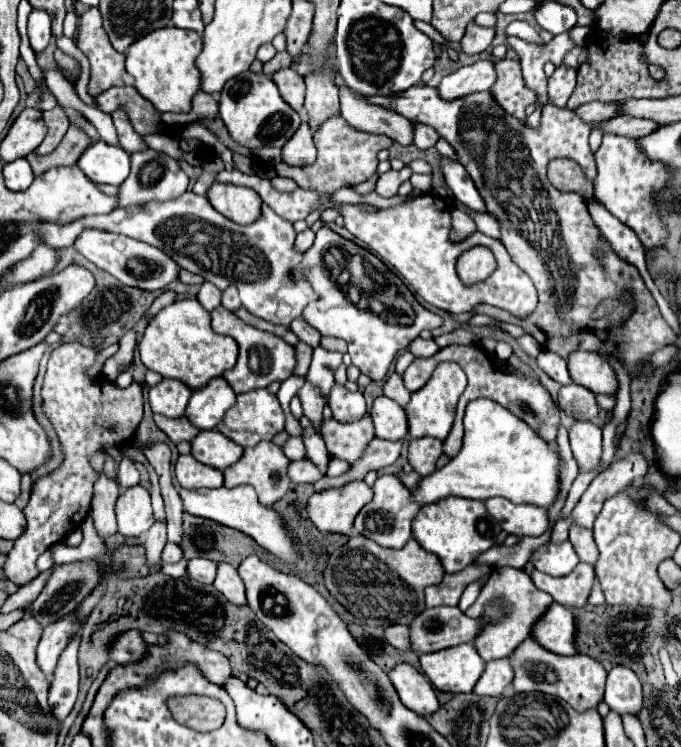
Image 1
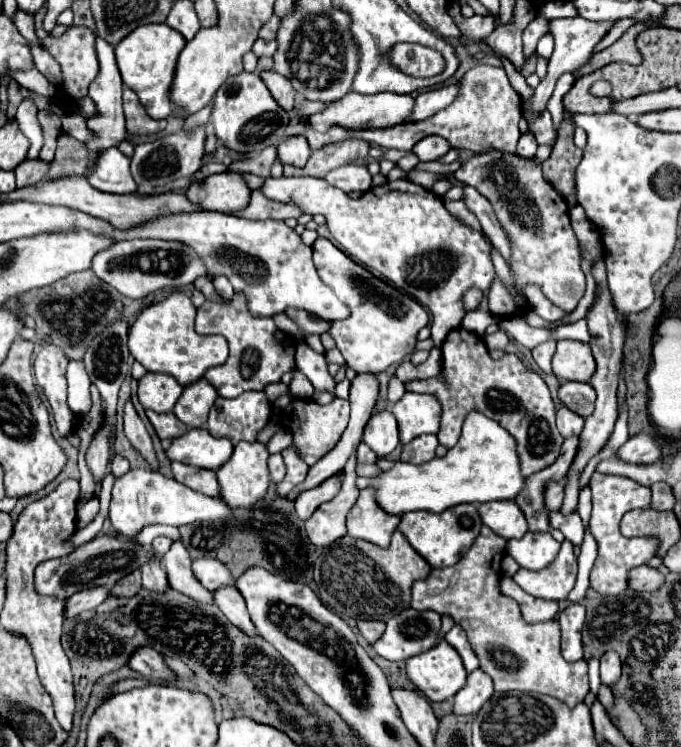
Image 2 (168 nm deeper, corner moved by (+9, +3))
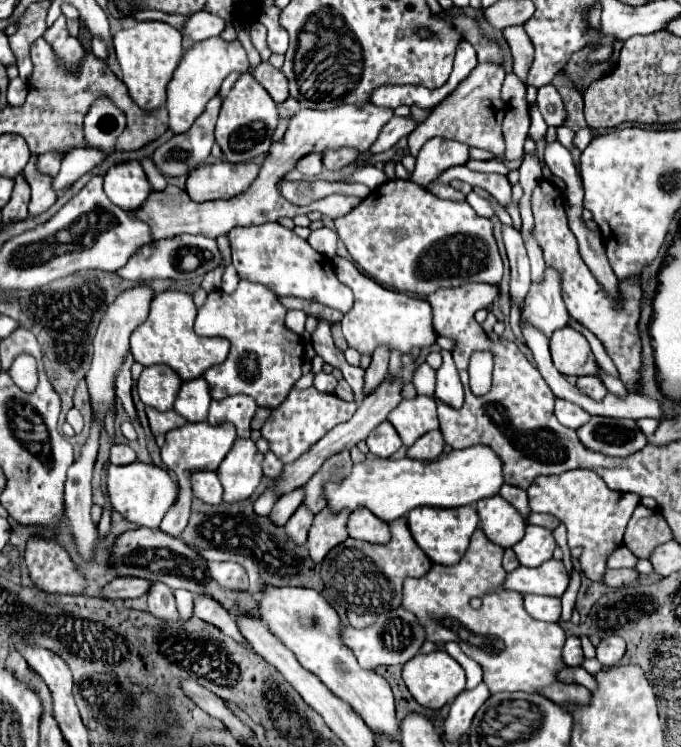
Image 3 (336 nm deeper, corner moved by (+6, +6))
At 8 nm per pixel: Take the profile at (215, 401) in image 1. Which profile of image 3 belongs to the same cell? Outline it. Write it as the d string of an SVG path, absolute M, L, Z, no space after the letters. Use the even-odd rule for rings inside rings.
M198 377L198 379L182 383L180 393L174 401L174 411L178 411L190 423L206 421L210 401L212 401L210 387L204 377Z

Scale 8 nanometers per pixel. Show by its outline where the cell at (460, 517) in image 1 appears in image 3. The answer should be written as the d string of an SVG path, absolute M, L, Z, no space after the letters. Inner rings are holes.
M418 507L408 515L408 527L412 531L418 547L430 557L432 563L454 565L466 553L468 541L478 527L478 513L474 507L456 507L456 509L436 509L436 507Z

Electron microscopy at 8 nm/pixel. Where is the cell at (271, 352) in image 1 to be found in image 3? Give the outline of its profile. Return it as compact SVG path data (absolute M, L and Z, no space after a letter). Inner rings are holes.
M240 281L238 289L228 295L224 291L208 293L206 303L198 309L194 331L204 337L226 337L232 345L228 361L210 367L204 379L210 385L212 399L246 393L256 399L260 407L276 409L290 393L296 379L300 379L304 361L304 341L284 325L286 307L278 297L260 283Z

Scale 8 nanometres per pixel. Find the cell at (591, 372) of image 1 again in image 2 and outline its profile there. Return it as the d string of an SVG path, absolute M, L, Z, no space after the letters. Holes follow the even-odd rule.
M559 340L553 356L553 374L559 380L589 382L591 374L595 374L591 348L579 340Z

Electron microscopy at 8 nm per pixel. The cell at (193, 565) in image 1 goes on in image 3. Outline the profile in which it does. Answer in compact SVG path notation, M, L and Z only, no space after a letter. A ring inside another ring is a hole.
M210 561L208 571L210 571L210 577L220 587L226 587L226 589L232 589L232 591L246 591L248 589L248 575L238 563Z

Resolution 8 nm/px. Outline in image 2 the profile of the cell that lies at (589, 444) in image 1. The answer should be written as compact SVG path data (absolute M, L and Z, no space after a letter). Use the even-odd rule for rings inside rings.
M561 406L557 410L557 428L563 434L563 438L577 436L583 430L583 418L575 412L571 412L567 406Z

